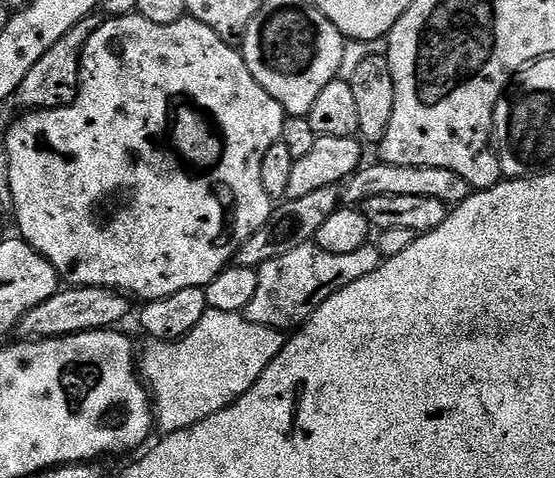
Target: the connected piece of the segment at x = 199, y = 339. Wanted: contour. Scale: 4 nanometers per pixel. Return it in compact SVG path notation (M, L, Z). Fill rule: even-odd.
M208 308L201 323L197 323L197 327L193 327L193 331L181 340L151 343L143 353L143 361L141 357L141 377L149 386L153 398L153 417L158 428L160 425L164 434L176 433L209 419L217 411L228 409L241 394L248 393L254 387L265 367L277 359L284 344L285 337L280 330L249 323L243 313L226 313L213 308Z

